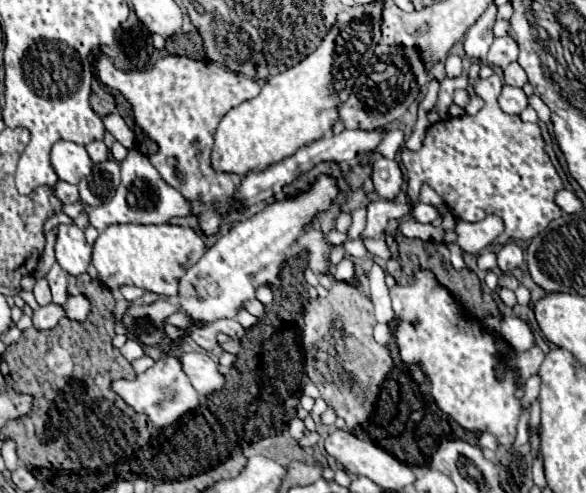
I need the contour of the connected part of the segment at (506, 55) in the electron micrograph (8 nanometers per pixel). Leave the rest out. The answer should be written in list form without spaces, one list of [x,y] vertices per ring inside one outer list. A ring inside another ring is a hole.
[[[510,35],[496,37],[488,51],[488,63],[504,69],[516,59],[518,59],[518,43]]]

